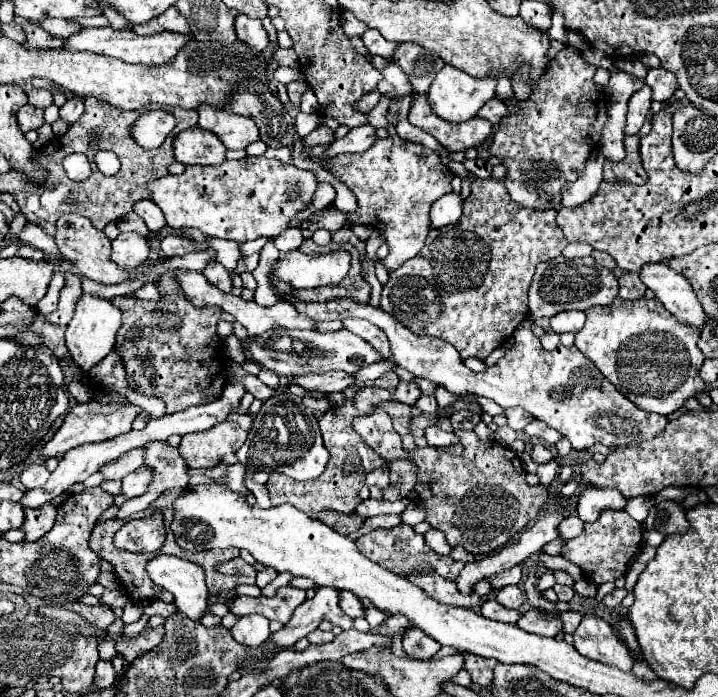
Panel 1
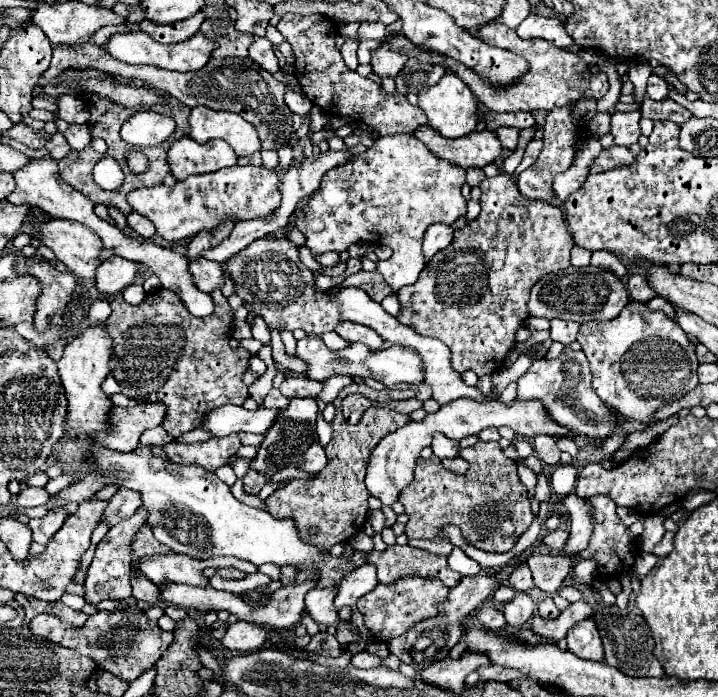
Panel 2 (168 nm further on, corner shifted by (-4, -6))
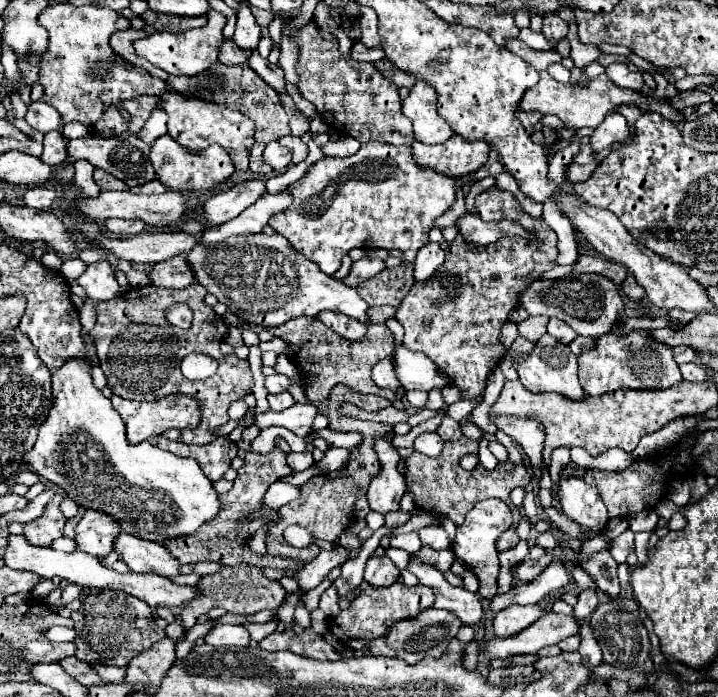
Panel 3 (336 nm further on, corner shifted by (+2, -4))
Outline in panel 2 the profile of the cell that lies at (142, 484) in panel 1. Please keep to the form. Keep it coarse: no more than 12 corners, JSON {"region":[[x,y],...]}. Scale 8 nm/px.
{"region":[[118,490],[100,518],[108,528],[140,506],[136,492]]}

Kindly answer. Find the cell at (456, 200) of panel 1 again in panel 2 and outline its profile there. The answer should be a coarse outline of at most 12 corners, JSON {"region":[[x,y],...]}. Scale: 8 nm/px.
{"region":[[452,226],[428,228],[422,254],[430,262],[452,242]]}

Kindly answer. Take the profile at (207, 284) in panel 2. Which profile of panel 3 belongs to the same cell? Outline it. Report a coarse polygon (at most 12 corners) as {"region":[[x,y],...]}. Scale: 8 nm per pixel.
{"region":[[184,256],[154,264],[156,286],[180,290],[194,284]]}

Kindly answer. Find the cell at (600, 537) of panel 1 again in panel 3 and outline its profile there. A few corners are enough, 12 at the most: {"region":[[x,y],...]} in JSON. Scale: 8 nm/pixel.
{"region":[[562,478],[564,514],[590,530],[604,532],[608,512],[594,486]]}

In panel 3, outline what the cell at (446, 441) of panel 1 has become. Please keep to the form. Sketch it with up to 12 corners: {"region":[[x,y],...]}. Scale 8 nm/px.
{"region":[[436,432],[420,434],[414,450],[436,458],[444,440]]}

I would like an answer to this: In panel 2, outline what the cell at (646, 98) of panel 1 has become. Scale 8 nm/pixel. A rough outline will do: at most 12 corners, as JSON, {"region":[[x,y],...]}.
{"region":[[616,112],[614,144],[630,146],[640,138],[640,112]]}

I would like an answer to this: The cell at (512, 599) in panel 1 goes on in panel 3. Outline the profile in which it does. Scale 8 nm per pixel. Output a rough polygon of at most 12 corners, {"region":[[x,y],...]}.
{"region":[[508,606],[496,614],[496,636],[514,636],[536,622],[540,606]]}

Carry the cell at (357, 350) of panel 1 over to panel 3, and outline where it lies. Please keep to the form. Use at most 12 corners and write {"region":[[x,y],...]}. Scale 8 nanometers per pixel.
{"region":[[396,340],[392,360],[406,390],[428,392],[450,382],[426,354]]}

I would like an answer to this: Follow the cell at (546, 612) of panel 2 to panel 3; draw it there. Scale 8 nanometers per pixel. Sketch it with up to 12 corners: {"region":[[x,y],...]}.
{"region":[[548,610],[514,638],[482,642],[488,660],[536,654],[576,634],[572,616]]}

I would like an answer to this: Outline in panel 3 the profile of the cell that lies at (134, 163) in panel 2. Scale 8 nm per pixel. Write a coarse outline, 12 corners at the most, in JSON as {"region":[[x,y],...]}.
{"region":[[124,132],[68,140],[68,156],[140,186],[156,178],[150,144]]}

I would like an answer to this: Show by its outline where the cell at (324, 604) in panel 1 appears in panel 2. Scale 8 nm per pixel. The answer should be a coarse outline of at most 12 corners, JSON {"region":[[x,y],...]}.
{"region":[[364,564],[348,574],[334,600],[354,606],[378,584],[376,566]]}

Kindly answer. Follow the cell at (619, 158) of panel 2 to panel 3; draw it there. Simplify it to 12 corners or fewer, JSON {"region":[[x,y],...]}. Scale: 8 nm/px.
{"region":[[584,144],[568,168],[570,182],[584,182],[598,168],[596,152]]}

